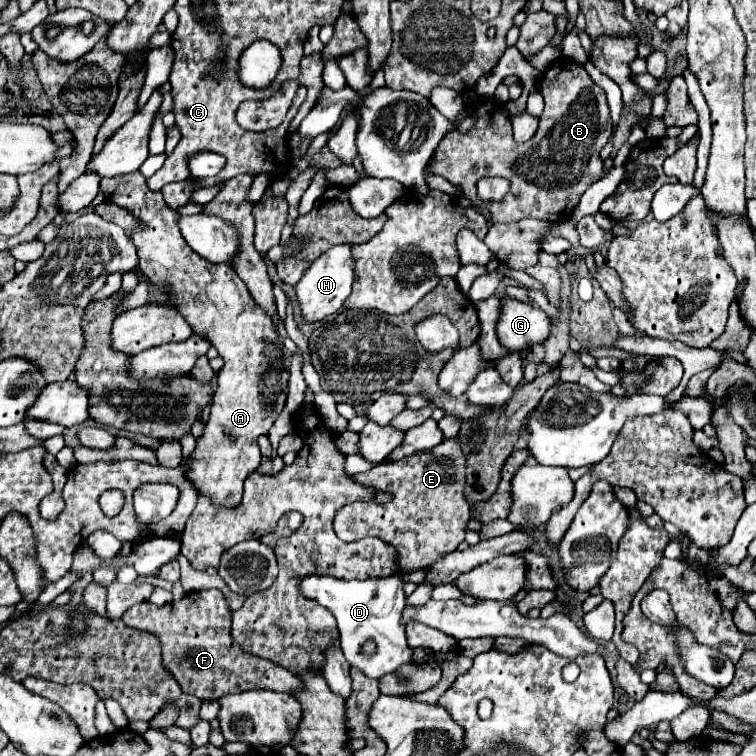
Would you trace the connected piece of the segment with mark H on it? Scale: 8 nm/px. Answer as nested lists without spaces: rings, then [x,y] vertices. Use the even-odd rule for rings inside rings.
[[[336,244],[330,250],[326,250],[318,260],[312,262],[312,266],[306,270],[302,280],[296,284],[296,294],[298,302],[302,308],[302,316],[308,322],[322,320],[326,316],[336,314],[346,298],[352,292],[352,282],[354,282],[354,256],[352,256],[354,244]]]

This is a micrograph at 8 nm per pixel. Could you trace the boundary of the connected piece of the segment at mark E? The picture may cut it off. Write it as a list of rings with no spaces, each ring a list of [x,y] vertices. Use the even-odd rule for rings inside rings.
[[[448,438],[434,446],[432,450],[416,452],[412,456],[406,456],[402,460],[390,462],[390,464],[378,464],[370,472],[356,474],[354,480],[366,486],[374,486],[386,492],[392,492],[394,498],[390,504],[372,504],[372,502],[354,502],[336,512],[334,518],[334,530],[340,540],[354,542],[366,536],[382,538],[384,542],[392,544],[398,550],[398,564],[402,570],[420,570],[426,568],[426,564],[434,564],[438,556],[446,556],[446,552],[454,552],[458,544],[464,540],[466,534],[466,522],[470,520],[470,506],[464,494],[466,488],[466,456],[462,448],[458,448],[458,438]]]

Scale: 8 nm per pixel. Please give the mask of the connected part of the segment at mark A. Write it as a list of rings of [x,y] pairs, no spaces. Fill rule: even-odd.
[[[140,172],[134,174],[122,174],[114,178],[102,178],[100,190],[104,192],[106,200],[116,202],[120,208],[128,210],[136,220],[138,228],[132,232],[132,242],[138,248],[142,274],[150,278],[152,286],[158,290],[164,290],[168,300],[180,308],[182,316],[190,322],[194,332],[204,334],[212,346],[218,348],[220,356],[224,358],[224,368],[218,372],[218,388],[212,398],[210,406],[210,420],[204,428],[202,438],[196,442],[196,450],[192,452],[190,464],[190,480],[194,480],[194,486],[198,492],[212,496],[212,500],[220,506],[234,508],[242,500],[242,484],[246,476],[258,468],[262,454],[258,448],[258,438],[262,434],[268,434],[272,424],[276,422],[278,414],[286,406],[286,388],[290,372],[286,368],[286,360],[282,354],[282,344],[278,342],[280,336],[274,328],[274,322],[262,308],[252,300],[248,288],[240,280],[240,276],[234,272],[230,264],[210,264],[208,260],[202,260],[188,244],[182,240],[178,232],[178,212],[174,212],[162,198],[162,192],[152,192],[146,184],[146,178]]]

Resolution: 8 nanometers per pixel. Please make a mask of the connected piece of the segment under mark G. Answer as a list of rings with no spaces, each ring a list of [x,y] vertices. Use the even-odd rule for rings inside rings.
[[[504,296],[498,320],[498,338],[506,350],[524,358],[532,344],[544,344],[548,340],[550,328],[552,322],[542,308]]]

